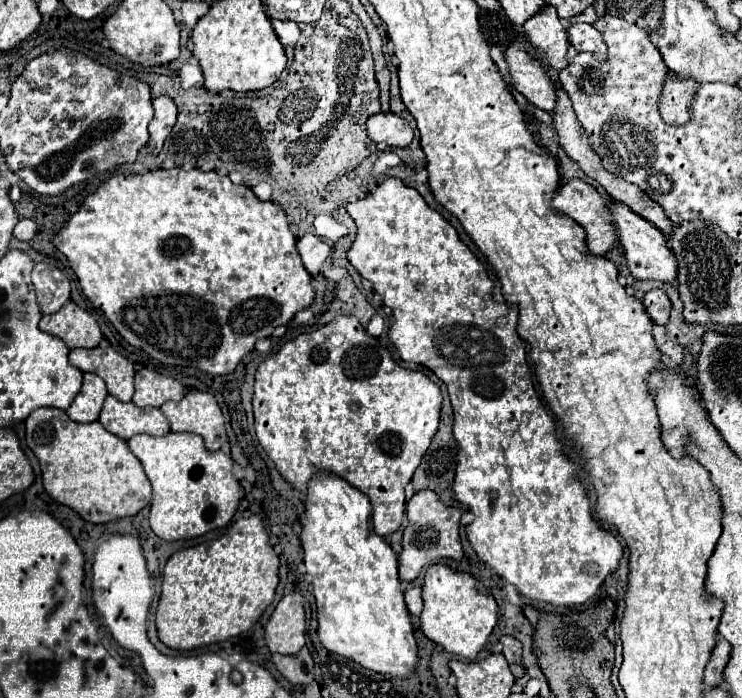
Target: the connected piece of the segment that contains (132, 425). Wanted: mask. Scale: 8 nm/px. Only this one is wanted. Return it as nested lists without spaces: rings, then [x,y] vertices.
[[[108,395],[98,419],[106,431],[120,439],[130,439],[136,433],[166,435],[170,433],[170,421],[156,407],[136,407],[132,401],[122,403]]]

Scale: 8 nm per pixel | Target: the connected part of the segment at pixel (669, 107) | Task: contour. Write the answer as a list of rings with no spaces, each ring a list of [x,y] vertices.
[[[668,73],[664,79],[664,87],[662,87],[662,95],[658,99],[658,111],[660,117],[668,123],[668,125],[686,125],[692,115],[690,115],[690,105],[696,99],[696,93],[700,89],[700,83],[690,79],[690,77],[682,77],[676,73]]]

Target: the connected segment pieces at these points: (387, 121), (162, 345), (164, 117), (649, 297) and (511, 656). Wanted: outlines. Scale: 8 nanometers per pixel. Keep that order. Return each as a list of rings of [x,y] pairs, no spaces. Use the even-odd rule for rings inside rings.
[[[376,113],[368,119],[368,137],[374,143],[386,143],[390,147],[406,147],[414,139],[410,125],[394,113]]]
[[[180,167],[174,169],[158,169],[138,175],[122,175],[114,173],[108,181],[104,181],[92,195],[88,195],[82,207],[66,221],[62,231],[56,235],[54,245],[68,257],[70,267],[74,269],[84,295],[90,303],[104,311],[104,315],[112,321],[116,331],[134,347],[146,351],[150,357],[158,359],[164,365],[192,365],[210,375],[228,375],[238,363],[248,355],[258,339],[266,339],[278,325],[288,325],[294,315],[302,309],[308,309],[316,297],[312,287],[312,277],[302,265],[300,253],[296,249],[296,235],[290,229],[290,221],[274,201],[260,201],[250,187],[234,185],[230,177],[222,177],[216,171],[184,171]]]
[[[168,95],[154,99],[154,111],[156,115],[150,123],[150,141],[146,143],[146,151],[150,155],[158,155],[162,151],[162,145],[166,137],[172,133],[172,127],[176,125],[176,117],[178,117],[176,103]]]
[[[652,289],[644,297],[644,307],[656,325],[666,325],[670,315],[670,299],[662,289]]]
[[[510,635],[500,637],[500,643],[502,643],[502,647],[504,647],[502,653],[504,653],[506,661],[508,661],[508,663],[520,663],[520,659],[522,659],[522,643],[520,643],[518,639],[510,637]]]

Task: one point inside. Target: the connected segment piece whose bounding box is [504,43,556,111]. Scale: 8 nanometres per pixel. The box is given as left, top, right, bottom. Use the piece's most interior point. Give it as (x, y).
(527, 75)

